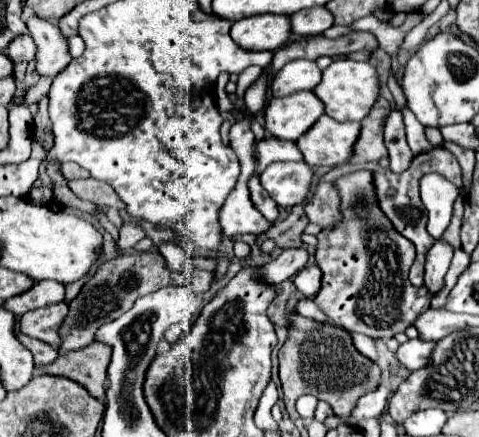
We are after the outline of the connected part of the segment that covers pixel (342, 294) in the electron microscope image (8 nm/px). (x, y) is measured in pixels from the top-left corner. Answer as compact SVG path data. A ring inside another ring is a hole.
M357 170L353 174L347 174L337 180L337 188L341 194L341 212L343 222L331 230L319 232L319 244L315 252L317 266L323 272L323 286L319 294L315 296L315 304L325 312L327 320L349 330L359 332L369 338L393 338L397 332L405 332L407 326L413 324L413 320L423 314L431 306L431 292L421 286L415 288L409 278L409 266L411 266L411 242L405 236L399 236L395 232L393 224L379 212L379 206L375 204L375 194L371 188L371 172L369 170Z

